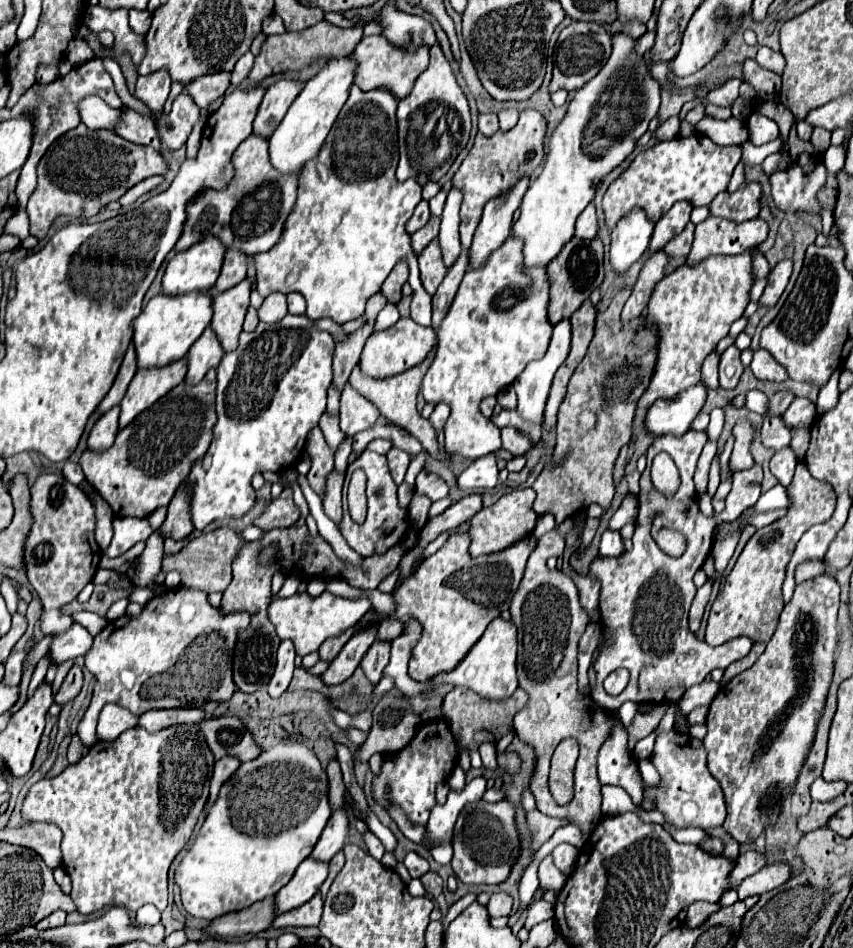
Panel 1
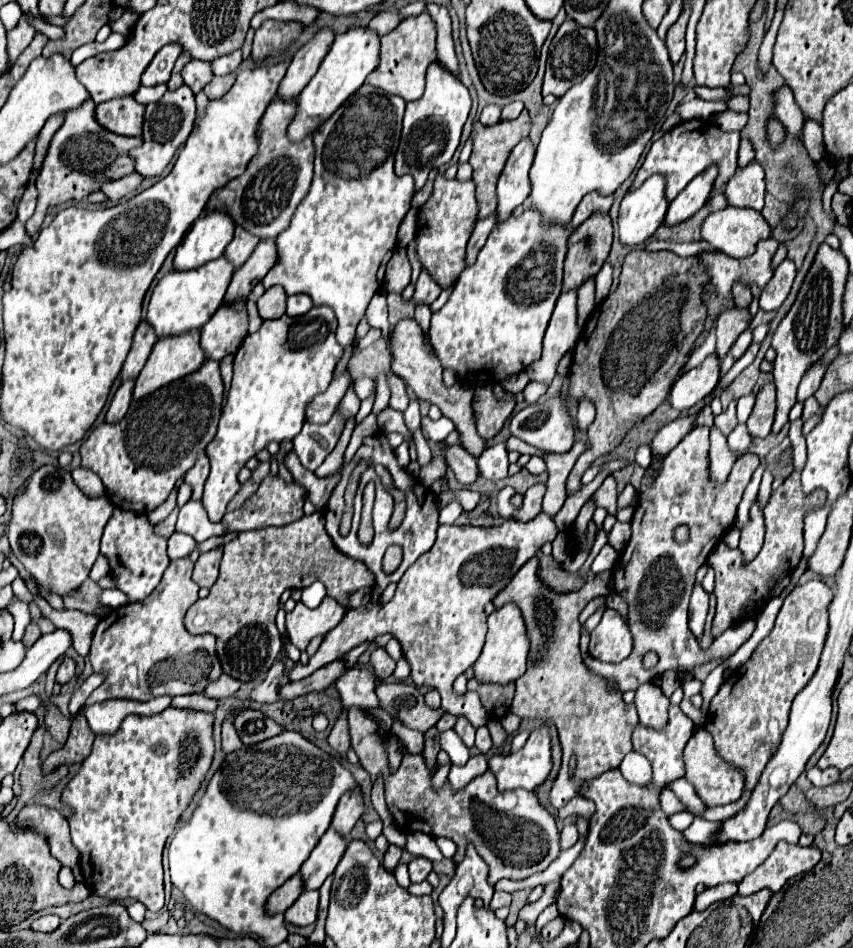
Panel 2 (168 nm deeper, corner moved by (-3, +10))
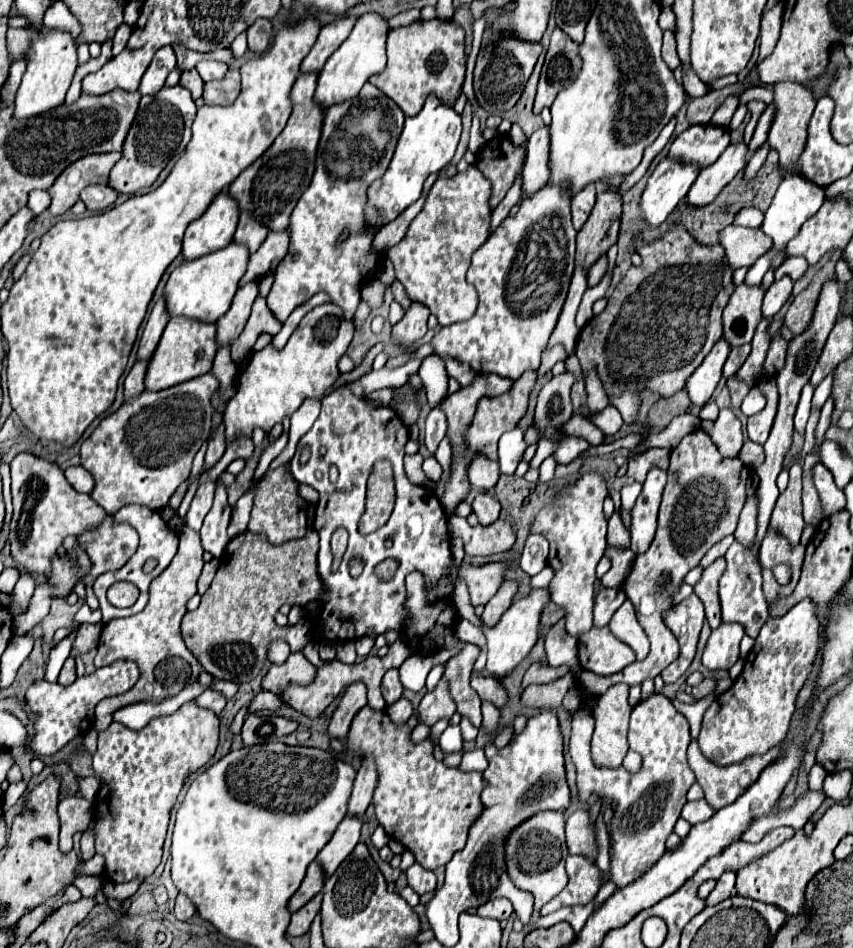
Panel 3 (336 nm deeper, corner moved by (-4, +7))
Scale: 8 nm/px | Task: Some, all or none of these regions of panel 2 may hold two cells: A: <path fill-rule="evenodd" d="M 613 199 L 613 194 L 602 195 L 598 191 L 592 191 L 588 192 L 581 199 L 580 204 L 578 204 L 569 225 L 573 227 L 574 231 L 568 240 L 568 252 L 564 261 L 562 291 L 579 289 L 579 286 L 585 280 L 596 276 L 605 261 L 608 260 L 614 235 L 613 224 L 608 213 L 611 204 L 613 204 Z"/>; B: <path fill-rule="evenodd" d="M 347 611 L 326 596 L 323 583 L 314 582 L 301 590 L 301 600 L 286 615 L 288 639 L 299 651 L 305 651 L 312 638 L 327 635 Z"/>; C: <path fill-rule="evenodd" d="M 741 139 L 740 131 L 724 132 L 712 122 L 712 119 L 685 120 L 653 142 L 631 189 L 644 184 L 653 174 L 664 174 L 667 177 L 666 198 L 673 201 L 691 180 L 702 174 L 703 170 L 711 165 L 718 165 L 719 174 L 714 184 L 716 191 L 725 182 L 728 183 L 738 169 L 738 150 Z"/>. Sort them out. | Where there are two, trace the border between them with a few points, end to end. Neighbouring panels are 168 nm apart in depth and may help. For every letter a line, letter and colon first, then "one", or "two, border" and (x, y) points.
A: two, border (607, 213), (595, 211), (574, 229)
B: two, border (326, 596), (314, 608), (308, 607), (300, 601)
C: one

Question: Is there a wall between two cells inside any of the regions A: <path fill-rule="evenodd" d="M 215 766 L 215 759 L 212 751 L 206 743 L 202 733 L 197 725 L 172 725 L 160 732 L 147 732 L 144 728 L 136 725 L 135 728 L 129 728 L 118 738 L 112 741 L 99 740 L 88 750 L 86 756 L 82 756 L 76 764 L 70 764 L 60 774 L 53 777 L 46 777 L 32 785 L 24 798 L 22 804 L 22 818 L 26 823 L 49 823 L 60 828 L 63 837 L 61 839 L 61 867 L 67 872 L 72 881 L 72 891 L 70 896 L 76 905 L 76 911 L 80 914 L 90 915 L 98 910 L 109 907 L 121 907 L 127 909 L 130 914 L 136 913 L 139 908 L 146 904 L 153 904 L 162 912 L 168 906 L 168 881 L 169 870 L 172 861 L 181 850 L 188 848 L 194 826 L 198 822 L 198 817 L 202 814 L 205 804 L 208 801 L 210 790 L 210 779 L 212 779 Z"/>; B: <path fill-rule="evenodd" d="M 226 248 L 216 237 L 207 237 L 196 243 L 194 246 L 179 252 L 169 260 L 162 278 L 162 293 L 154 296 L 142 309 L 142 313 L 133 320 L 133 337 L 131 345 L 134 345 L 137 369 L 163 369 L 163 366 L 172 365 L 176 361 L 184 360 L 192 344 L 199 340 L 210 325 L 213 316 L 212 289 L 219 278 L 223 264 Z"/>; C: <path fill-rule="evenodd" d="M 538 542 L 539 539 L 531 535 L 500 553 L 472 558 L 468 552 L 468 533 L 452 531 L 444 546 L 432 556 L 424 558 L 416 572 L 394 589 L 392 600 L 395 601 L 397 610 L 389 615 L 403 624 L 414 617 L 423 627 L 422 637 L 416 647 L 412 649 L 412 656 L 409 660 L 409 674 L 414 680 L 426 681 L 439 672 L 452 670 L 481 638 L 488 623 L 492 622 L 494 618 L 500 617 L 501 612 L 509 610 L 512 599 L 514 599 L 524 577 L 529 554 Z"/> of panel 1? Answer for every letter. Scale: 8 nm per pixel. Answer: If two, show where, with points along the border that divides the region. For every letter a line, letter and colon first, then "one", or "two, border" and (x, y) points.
A: one
B: two, border (211, 291), (179, 295), (162, 293)
C: one

